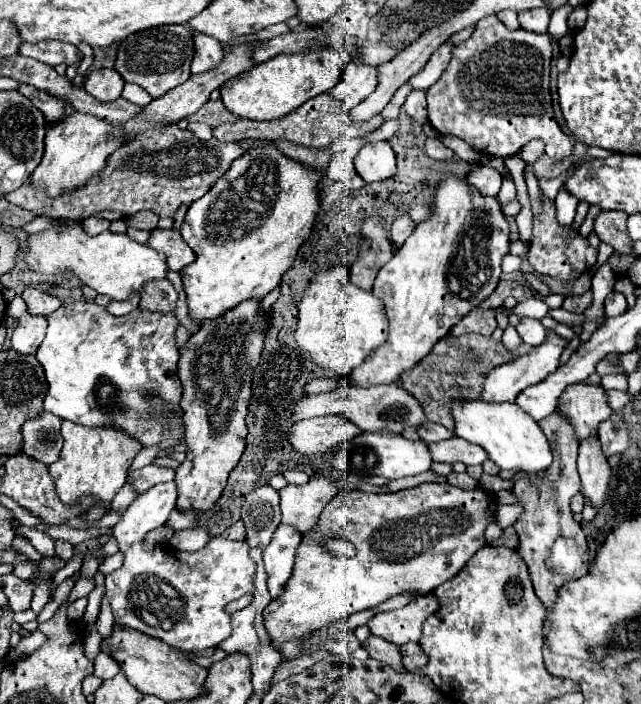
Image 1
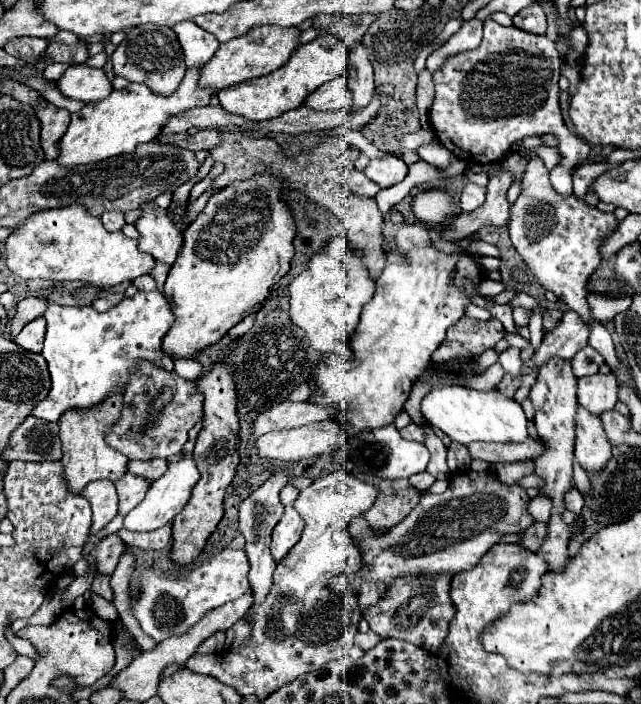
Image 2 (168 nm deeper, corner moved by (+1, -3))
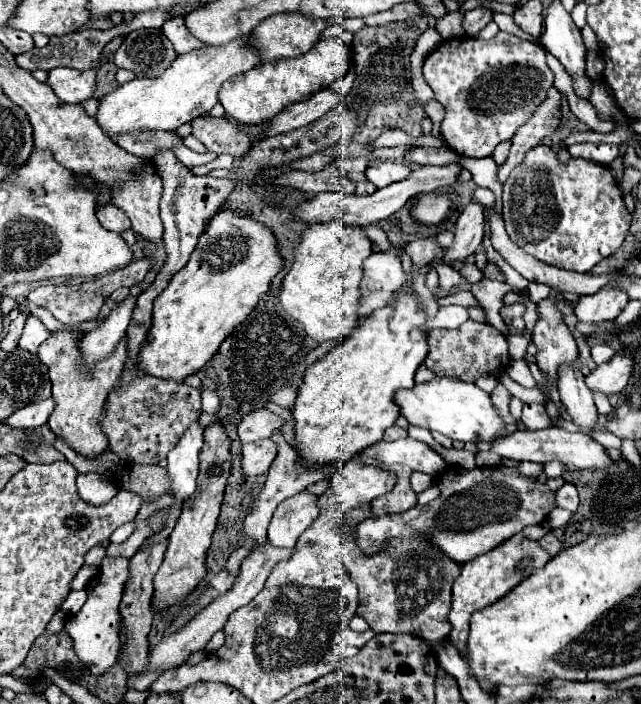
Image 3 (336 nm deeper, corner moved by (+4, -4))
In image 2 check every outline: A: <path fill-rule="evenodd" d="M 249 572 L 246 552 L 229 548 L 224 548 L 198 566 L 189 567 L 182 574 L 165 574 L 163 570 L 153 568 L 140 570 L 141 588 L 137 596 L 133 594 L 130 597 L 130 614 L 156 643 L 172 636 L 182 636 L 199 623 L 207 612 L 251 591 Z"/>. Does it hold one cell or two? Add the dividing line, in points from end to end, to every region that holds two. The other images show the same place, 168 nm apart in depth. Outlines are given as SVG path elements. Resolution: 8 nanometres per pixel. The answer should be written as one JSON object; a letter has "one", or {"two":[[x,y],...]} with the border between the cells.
{"A":"one"}

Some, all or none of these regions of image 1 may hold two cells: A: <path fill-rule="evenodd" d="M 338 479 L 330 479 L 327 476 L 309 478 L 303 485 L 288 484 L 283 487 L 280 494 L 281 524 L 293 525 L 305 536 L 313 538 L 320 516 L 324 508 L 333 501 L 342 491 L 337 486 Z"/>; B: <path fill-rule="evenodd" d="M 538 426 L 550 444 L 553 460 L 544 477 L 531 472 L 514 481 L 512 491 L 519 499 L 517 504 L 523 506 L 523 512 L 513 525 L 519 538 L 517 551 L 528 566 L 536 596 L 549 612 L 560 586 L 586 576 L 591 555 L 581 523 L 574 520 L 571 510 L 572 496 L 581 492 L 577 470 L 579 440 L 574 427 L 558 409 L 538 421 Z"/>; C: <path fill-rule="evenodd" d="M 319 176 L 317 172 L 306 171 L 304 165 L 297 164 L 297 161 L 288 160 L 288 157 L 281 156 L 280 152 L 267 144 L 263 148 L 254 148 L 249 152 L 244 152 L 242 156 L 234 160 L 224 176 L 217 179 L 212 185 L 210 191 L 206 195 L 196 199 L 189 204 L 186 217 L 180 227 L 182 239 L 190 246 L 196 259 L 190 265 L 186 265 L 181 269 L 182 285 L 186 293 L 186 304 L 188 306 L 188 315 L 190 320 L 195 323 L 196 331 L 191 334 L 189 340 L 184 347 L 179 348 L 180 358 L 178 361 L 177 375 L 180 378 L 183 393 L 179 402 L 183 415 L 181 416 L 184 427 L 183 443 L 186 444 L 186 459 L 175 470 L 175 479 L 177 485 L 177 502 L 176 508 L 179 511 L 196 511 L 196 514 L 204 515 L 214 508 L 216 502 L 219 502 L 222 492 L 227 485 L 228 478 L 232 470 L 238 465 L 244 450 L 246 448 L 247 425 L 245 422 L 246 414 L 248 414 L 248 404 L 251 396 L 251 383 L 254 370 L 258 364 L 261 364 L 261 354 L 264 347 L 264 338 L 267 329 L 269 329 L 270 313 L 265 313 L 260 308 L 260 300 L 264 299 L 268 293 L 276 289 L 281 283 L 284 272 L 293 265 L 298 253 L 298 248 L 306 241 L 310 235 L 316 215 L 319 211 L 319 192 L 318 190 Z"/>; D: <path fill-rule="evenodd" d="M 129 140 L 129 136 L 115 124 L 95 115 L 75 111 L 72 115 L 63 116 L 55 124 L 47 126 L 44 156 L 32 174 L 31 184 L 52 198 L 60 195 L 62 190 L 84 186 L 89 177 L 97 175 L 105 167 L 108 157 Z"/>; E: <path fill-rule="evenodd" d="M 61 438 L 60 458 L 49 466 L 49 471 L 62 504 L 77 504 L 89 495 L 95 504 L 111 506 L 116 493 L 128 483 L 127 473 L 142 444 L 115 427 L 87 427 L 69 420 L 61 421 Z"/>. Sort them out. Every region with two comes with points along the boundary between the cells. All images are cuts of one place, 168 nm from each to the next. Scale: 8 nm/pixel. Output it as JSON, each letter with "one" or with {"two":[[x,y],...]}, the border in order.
{"A":"one","B":"one","C":{"two":[[259,300],[249,299],[240,302],[221,316],[208,319],[196,327]]},"D":"one","E":"one"}

